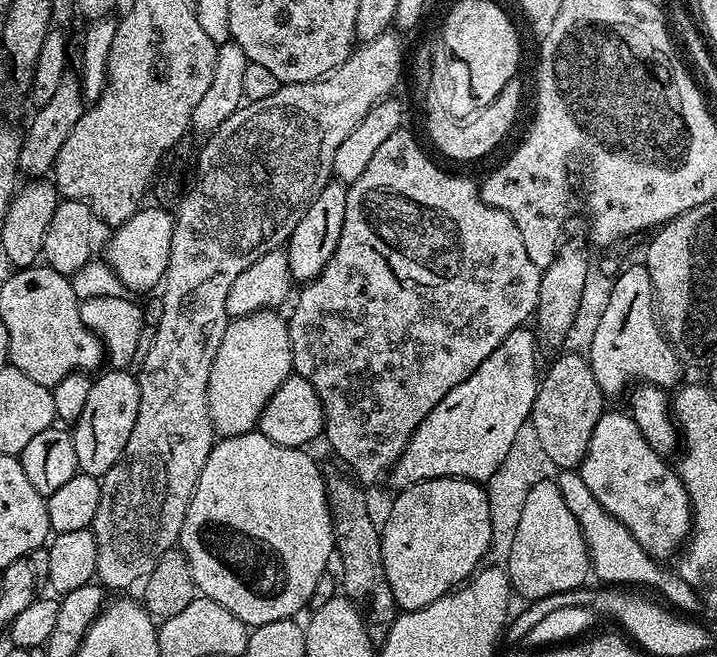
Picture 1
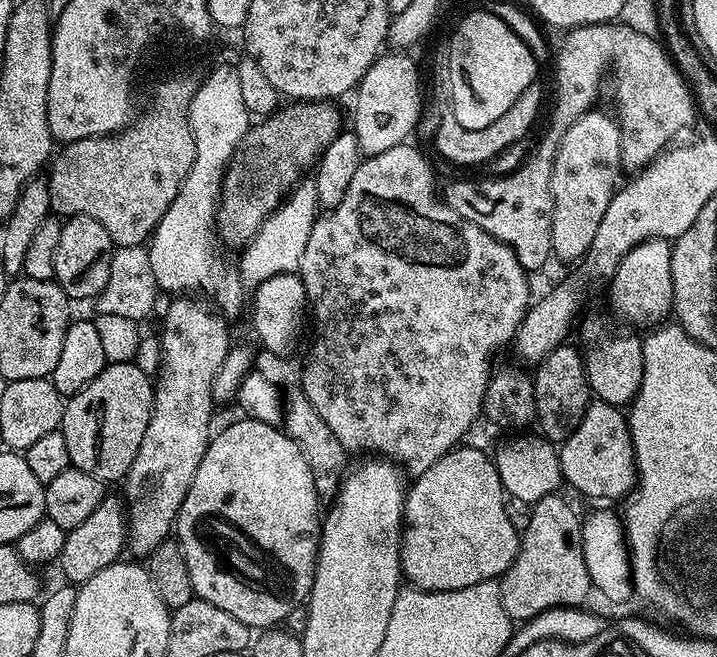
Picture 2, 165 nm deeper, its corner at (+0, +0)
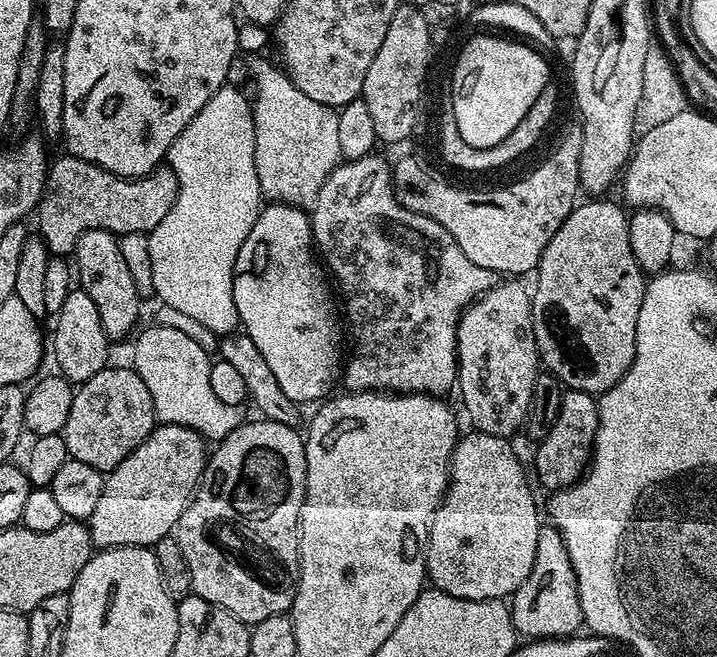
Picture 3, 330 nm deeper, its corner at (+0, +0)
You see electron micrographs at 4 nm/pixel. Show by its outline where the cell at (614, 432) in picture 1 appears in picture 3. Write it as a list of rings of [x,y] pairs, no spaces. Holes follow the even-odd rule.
[[[565,391],[556,421],[550,425],[543,440],[535,445],[536,476],[549,493],[569,488],[587,473],[598,430],[597,403],[597,397],[591,392]]]

